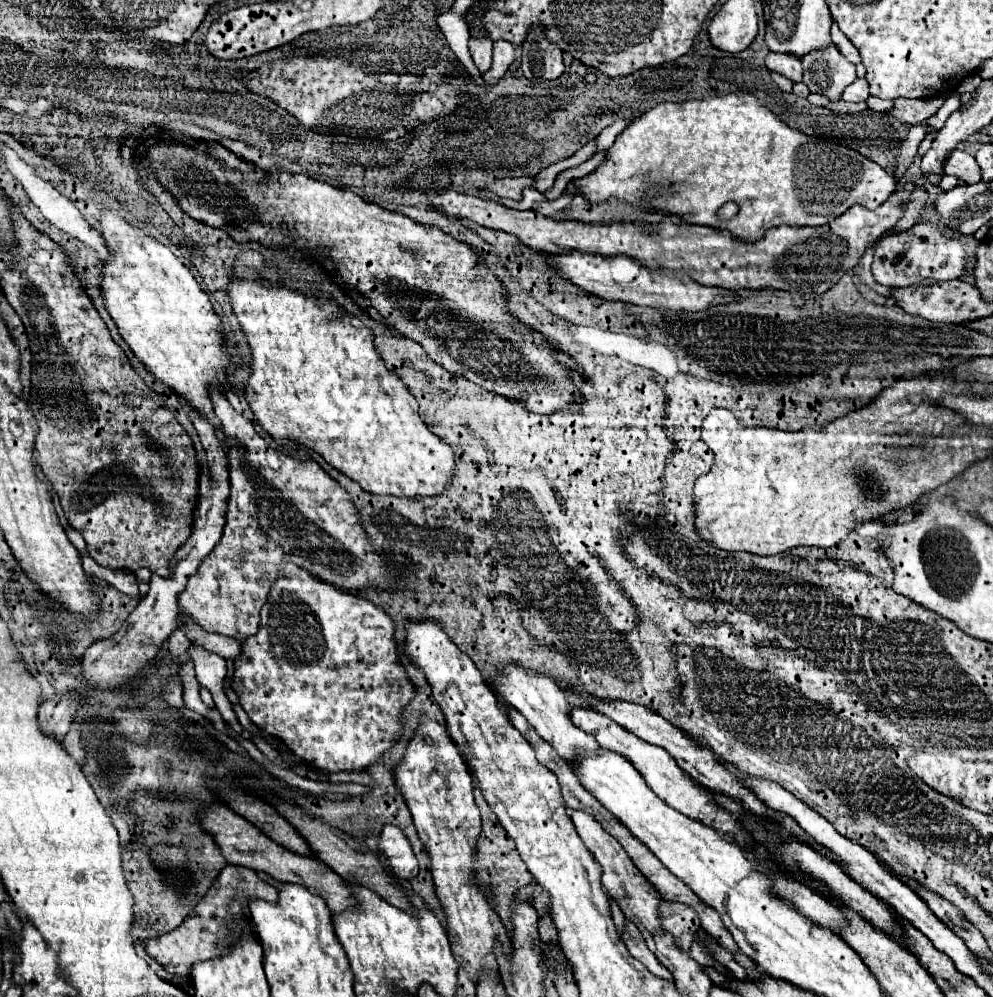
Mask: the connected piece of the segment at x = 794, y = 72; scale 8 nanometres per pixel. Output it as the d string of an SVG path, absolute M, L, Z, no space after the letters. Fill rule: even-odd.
M769 52L765 64L767 64L767 68L771 72L777 72L777 74L789 78L791 82L801 82L801 78L803 78L803 74L801 74L801 60L791 56L791 54Z

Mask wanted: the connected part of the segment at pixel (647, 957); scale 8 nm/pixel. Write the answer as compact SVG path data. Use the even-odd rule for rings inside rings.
M625 920L621 938L623 938L629 954L631 954L633 958L637 958L651 974L655 974L655 976L659 976L659 978L665 978L665 980L673 980L673 976L669 974L669 970L665 970L663 964L653 956L653 952L649 952L649 948L645 946L645 940L643 940L643 936L641 936L641 932L635 928L633 922Z

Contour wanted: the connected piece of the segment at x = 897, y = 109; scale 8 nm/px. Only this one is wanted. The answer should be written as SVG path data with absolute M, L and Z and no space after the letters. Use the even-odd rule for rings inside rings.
M933 96L933 98L919 98L919 100L903 100L897 98L895 106L887 112L889 116L907 122L907 124L921 124L929 116L933 116L941 106L945 98L943 96Z

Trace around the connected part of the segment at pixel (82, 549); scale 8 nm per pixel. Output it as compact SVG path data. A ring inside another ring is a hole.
M68 526L68 528L66 529L66 533L71 543L75 546L75 548L79 552L80 556L86 554L87 547L81 534L71 526Z

